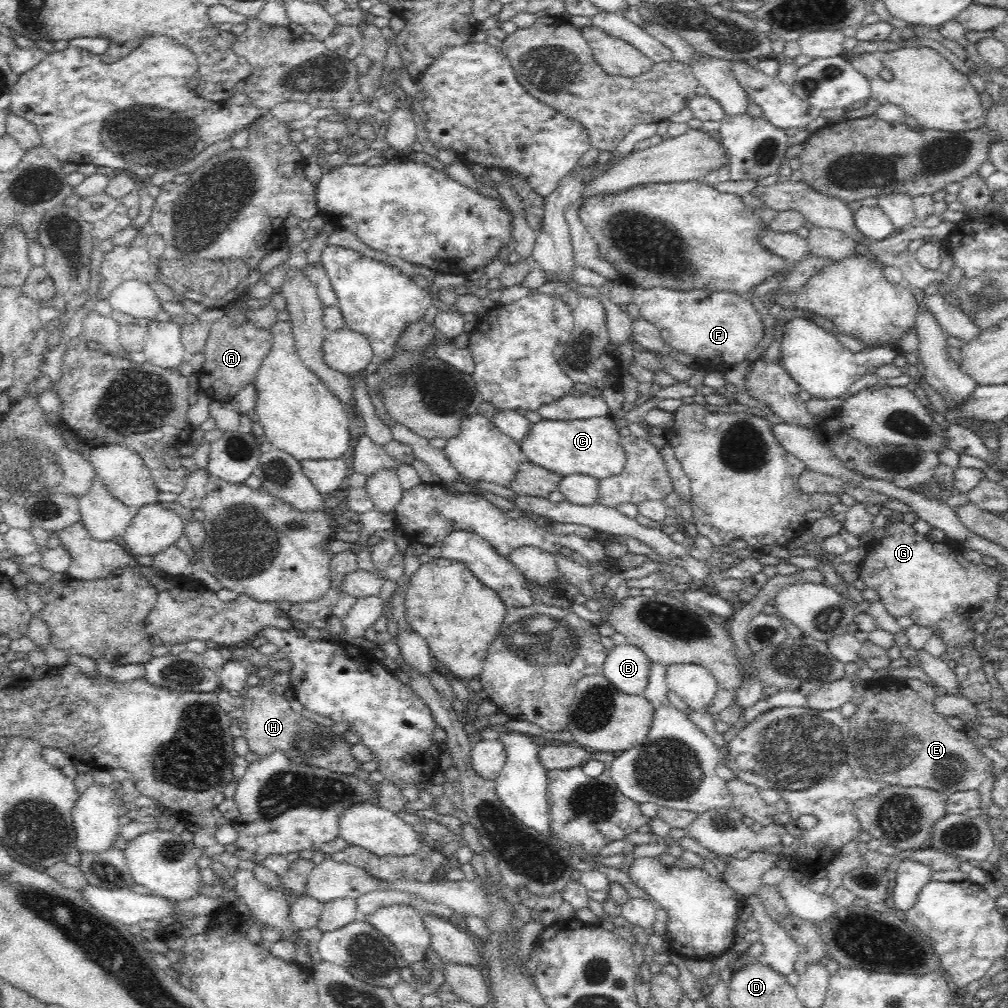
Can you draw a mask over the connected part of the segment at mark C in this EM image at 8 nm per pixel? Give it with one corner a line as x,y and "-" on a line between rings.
610,417
569,421
542,419
531,426
528,436
521,442
520,447
526,460
561,477
582,473
596,480
602,480
620,474
627,463
620,433

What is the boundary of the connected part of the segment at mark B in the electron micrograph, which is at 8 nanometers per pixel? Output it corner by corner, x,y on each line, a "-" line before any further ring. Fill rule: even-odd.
615,646
606,657
603,674
624,694
642,696
649,683
651,664
640,648

